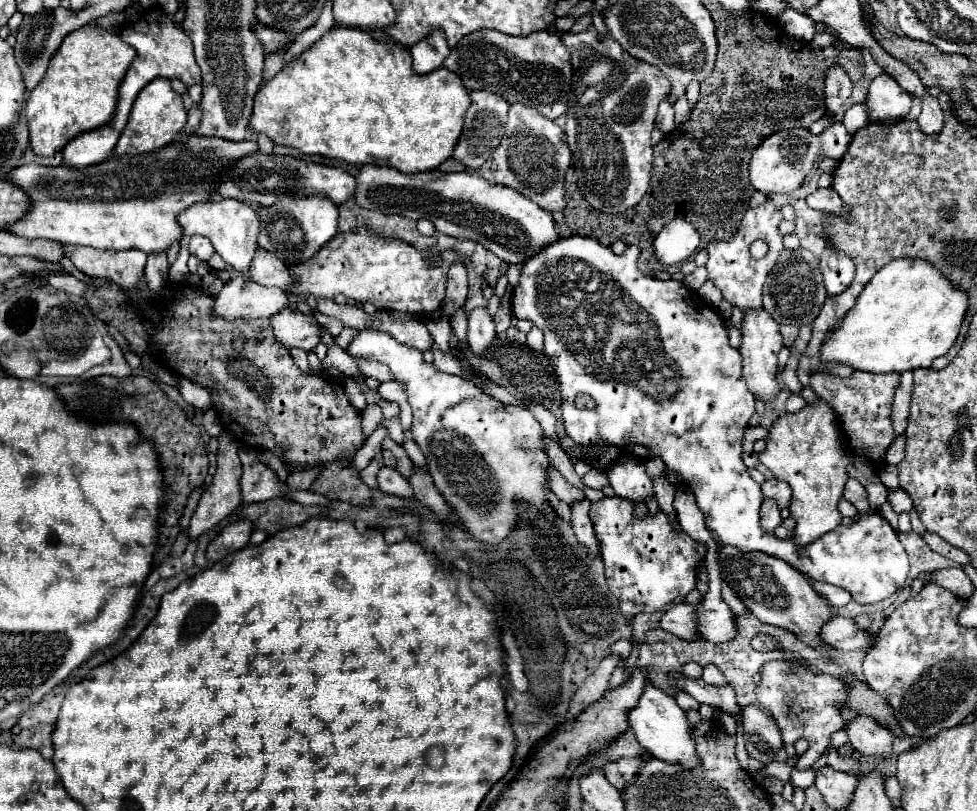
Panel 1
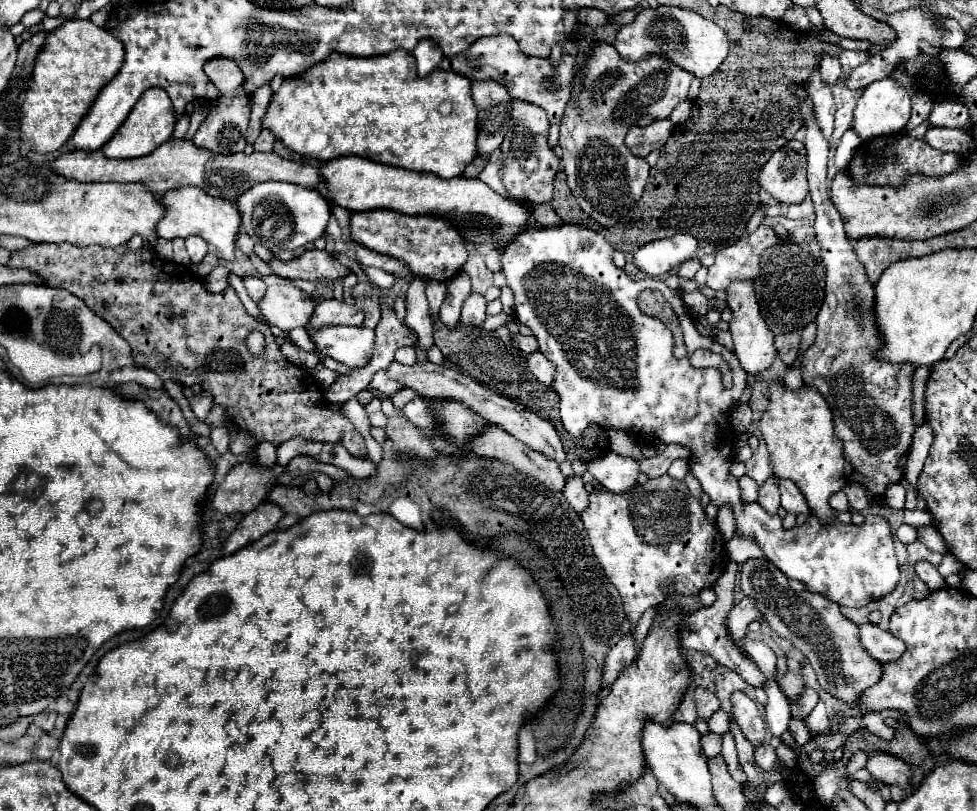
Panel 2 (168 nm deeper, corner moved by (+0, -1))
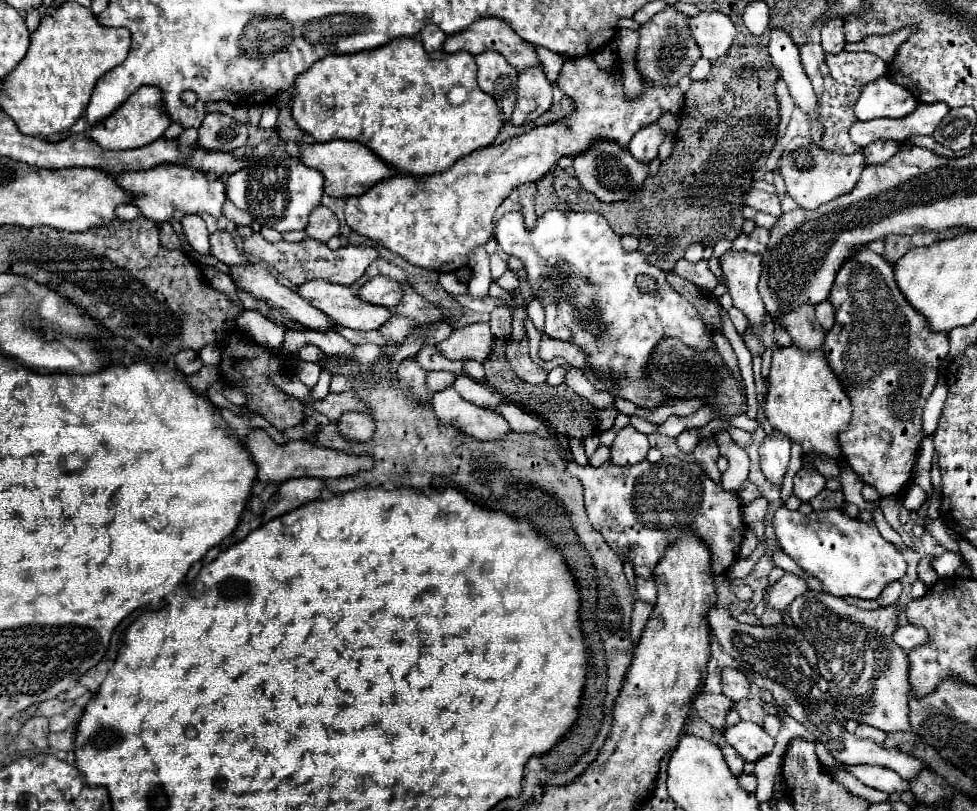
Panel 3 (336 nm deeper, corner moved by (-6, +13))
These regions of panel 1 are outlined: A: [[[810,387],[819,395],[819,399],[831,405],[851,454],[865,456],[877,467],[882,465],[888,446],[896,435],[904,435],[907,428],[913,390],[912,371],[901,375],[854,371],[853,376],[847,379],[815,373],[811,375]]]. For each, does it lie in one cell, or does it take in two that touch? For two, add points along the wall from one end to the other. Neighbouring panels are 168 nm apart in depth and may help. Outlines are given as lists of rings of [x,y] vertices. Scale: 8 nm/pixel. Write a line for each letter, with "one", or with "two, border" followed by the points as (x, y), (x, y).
A: two, border (900, 375), (891, 398), (890, 420), (895, 435)

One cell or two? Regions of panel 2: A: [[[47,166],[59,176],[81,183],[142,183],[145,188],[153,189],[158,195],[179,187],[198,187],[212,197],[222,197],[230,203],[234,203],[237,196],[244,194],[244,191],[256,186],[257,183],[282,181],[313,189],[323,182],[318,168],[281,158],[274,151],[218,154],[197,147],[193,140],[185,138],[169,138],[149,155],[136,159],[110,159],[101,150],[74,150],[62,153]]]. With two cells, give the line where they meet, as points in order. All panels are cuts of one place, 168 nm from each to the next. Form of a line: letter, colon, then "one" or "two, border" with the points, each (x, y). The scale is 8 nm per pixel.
A: one

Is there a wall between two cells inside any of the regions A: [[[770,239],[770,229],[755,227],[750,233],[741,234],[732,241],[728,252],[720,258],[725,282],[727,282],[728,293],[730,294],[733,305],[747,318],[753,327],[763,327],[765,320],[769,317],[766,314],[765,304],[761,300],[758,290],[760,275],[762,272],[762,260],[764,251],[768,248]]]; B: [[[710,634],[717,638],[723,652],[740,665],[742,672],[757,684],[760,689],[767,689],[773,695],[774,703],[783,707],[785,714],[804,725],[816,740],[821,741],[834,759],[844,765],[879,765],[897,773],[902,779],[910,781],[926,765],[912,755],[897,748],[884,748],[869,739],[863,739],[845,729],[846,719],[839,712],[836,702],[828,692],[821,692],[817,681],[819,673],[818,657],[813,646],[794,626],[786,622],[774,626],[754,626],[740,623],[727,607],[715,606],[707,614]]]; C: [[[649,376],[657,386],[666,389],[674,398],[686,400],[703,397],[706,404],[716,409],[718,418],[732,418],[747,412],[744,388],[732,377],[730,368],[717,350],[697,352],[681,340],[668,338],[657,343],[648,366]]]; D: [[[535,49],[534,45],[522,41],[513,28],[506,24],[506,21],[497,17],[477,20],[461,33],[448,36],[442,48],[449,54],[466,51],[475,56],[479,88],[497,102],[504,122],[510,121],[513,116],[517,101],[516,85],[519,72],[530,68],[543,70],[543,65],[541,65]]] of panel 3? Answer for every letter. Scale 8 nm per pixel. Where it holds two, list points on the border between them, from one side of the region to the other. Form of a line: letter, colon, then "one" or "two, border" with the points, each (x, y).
A: two, border (728, 252), (745, 251), (762, 256)
B: one
C: one
D: two, border (475, 56), (485, 50), (496, 50), (518, 72)

